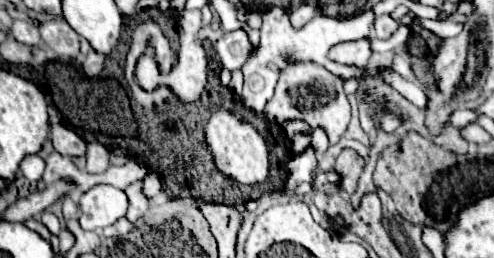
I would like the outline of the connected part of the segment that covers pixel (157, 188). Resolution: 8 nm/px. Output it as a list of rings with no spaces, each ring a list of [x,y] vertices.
[[[152,172],[152,174],[148,174],[148,176],[144,178],[142,192],[144,192],[144,196],[150,198],[150,200],[162,196],[162,182],[160,182],[160,176],[158,176],[156,172]]]

